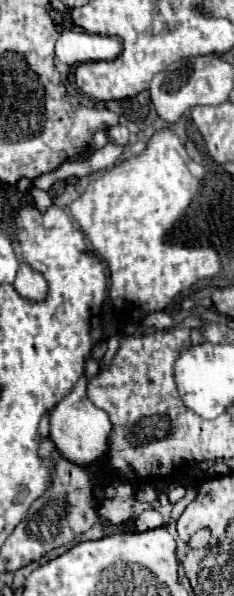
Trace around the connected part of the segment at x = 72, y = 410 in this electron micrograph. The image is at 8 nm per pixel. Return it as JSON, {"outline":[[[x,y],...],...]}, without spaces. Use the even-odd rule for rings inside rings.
{"outline":[[[87,375],[79,379],[79,383],[73,387],[73,391],[61,403],[55,405],[55,409],[51,411],[51,431],[49,431],[49,437],[53,439],[59,453],[67,461],[71,461],[79,467],[89,467],[91,463],[107,457],[109,435],[113,429],[109,415],[103,409],[97,409],[89,401],[85,387],[87,387]]]}

